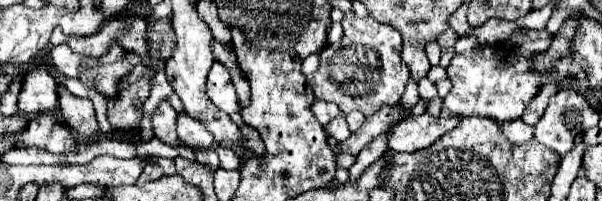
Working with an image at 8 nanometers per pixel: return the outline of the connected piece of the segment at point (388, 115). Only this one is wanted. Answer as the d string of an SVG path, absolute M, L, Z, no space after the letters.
M399 104L393 106L393 110L389 110L389 106L385 106L385 110L377 110L377 114L367 116L365 124L351 134L345 142L339 142L339 150L345 154L353 154L357 156L361 148L365 148L375 136L379 136L381 132L385 132L393 122L397 122L399 118L407 118L411 112L405 112Z

